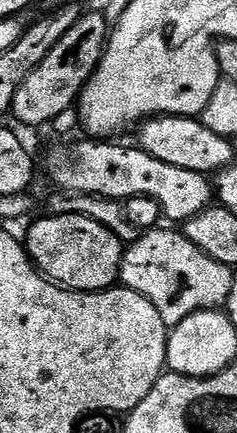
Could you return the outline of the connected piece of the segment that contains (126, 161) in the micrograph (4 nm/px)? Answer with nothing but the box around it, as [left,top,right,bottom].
[46,140,215,224]

